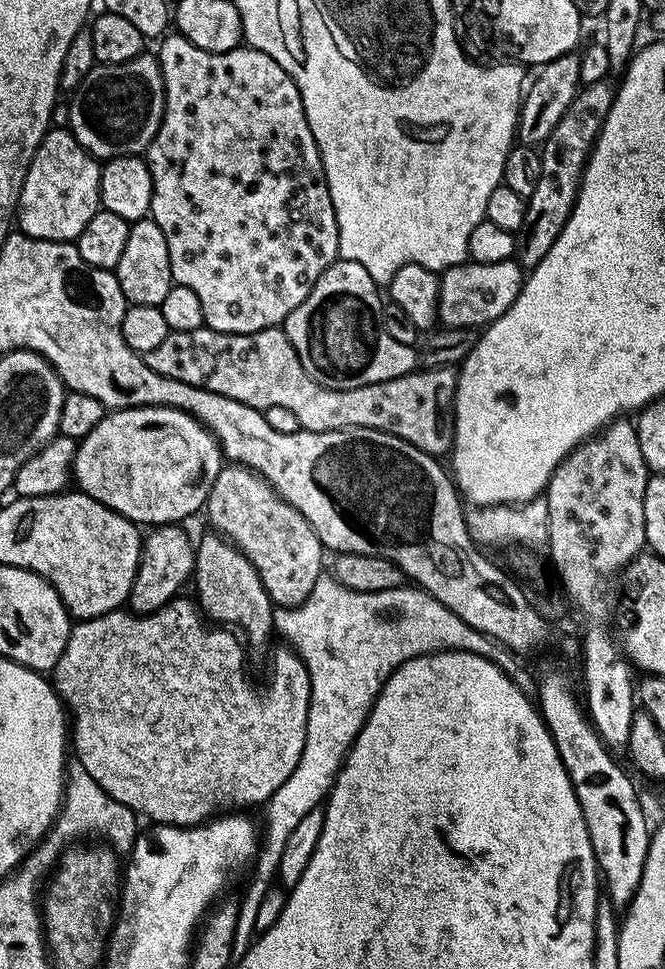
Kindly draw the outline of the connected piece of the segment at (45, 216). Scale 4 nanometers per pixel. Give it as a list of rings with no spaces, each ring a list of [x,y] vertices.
[[[49,127],[36,147],[34,158],[22,182],[20,203],[14,212],[19,231],[39,240],[74,242],[86,222],[101,207],[100,170],[97,157],[87,152],[67,127]]]

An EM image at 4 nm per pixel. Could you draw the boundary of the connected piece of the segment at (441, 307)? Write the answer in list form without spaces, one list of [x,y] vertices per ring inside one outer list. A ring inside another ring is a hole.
[[[515,259],[493,264],[465,262],[443,269],[440,276],[440,293],[436,299],[436,315],[439,323],[445,329],[471,330],[491,324],[512,305],[514,298],[518,298],[525,279],[525,273]]]

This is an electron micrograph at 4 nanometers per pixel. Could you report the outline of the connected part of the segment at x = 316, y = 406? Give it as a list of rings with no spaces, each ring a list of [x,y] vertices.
[[[207,326],[181,332],[169,331],[168,337],[160,345],[147,352],[146,359],[150,370],[166,378],[186,382],[186,386],[205,388],[214,394],[234,398],[234,402],[242,402],[251,408],[263,410],[270,406],[283,406],[298,417],[301,429],[305,432],[329,432],[343,428],[382,430],[437,458],[443,457],[443,452],[445,455],[452,447],[452,437],[446,434],[446,418],[451,417],[452,402],[456,399],[458,372],[452,366],[425,367],[423,370],[408,372],[402,378],[383,380],[370,386],[327,388],[306,374],[294,346],[290,346],[290,338],[280,326],[263,328],[250,334],[219,332]]]

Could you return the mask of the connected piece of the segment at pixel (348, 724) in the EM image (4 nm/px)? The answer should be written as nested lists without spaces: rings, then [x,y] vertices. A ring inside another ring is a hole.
[[[331,574],[321,575],[320,580],[314,586],[314,590],[310,594],[310,598],[306,598],[306,602],[302,602],[296,608],[277,607],[272,613],[272,622],[277,633],[280,632],[285,636],[287,643],[293,652],[300,655],[300,661],[306,666],[306,670],[310,674],[310,706],[308,707],[308,721],[306,722],[306,746],[302,746],[302,758],[298,758],[298,766],[294,766],[294,774],[290,774],[290,778],[286,778],[286,782],[282,782],[282,786],[278,786],[278,790],[274,790],[272,799],[263,805],[264,812],[264,828],[262,824],[262,839],[258,844],[258,851],[254,861],[255,867],[258,868],[258,876],[268,878],[273,875],[274,870],[279,869],[280,859],[282,858],[282,850],[286,850],[286,838],[290,838],[290,833],[298,827],[298,822],[302,822],[302,818],[306,818],[306,814],[310,814],[314,809],[321,807],[328,799],[328,793],[332,790],[332,785],[336,782],[336,775],[340,769],[344,767],[344,759],[348,757],[348,752],[352,749],[352,743],[358,738],[358,734],[364,728],[366,718],[372,712],[374,702],[380,696],[380,691],[385,682],[390,678],[390,674],[395,668],[400,668],[406,661],[415,656],[425,656],[431,652],[473,652],[482,658],[486,658],[490,662],[494,662],[494,666],[498,666],[498,670],[502,670],[510,677],[513,682],[524,692],[531,693],[534,688],[534,676],[524,669],[524,664],[517,653],[505,648],[504,645],[498,643],[497,640],[491,640],[486,634],[482,634],[478,630],[474,630],[470,626],[466,626],[466,622],[462,622],[462,618],[458,618],[458,614],[454,614],[446,606],[442,606],[442,602],[438,602],[430,593],[424,591],[419,586],[401,586],[394,590],[378,590],[377,592],[359,592],[358,590],[350,590],[346,586],[342,586]]]

